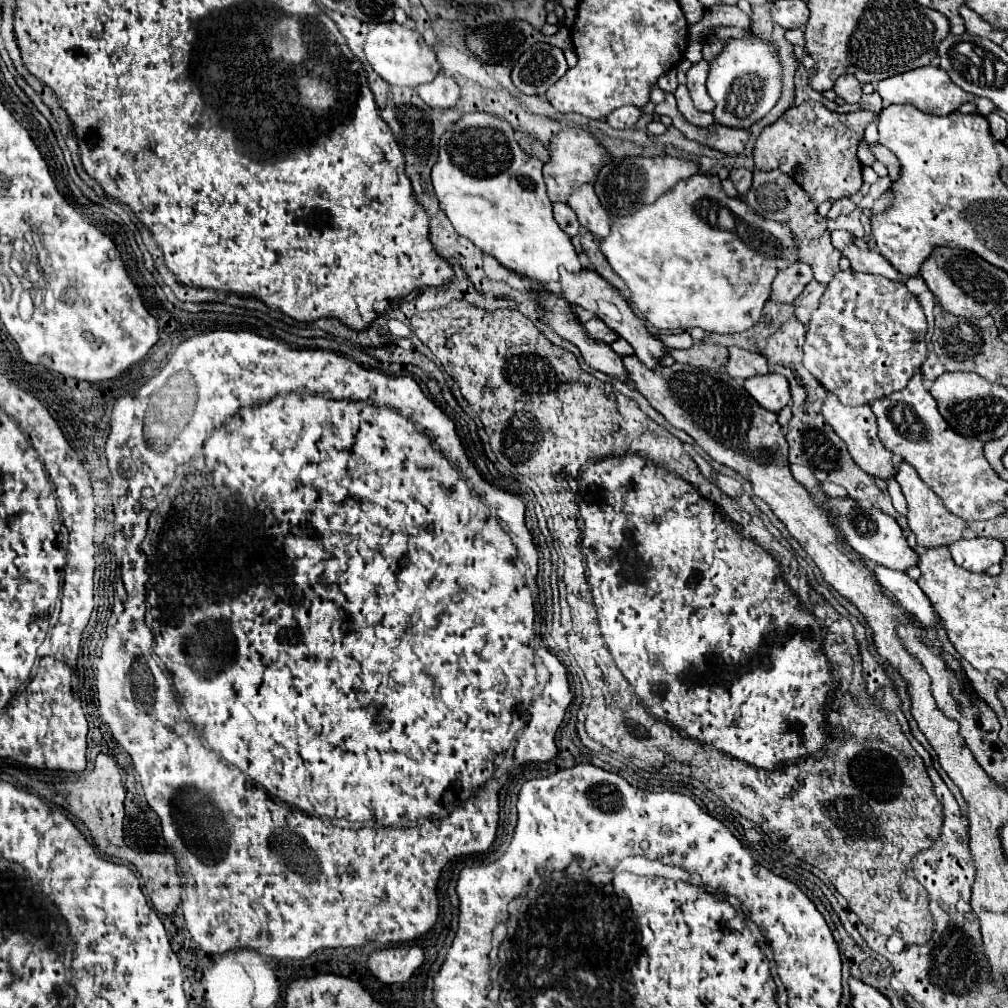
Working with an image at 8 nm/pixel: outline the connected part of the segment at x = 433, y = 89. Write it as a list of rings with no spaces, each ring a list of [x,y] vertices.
[[[440,72],[432,82],[418,86],[416,92],[432,108],[454,108],[460,98],[458,84],[444,72]]]

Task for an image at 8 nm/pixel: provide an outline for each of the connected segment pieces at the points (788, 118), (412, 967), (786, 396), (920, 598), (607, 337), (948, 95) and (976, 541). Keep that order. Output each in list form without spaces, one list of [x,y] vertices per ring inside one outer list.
[[[814,100],[802,102],[800,106],[792,106],[776,122],[766,126],[762,130],[762,134],[756,138],[754,152],[752,152],[756,168],[758,170],[780,168],[786,176],[798,180],[798,184],[810,194],[810,198],[816,204],[822,204],[824,200],[840,200],[844,196],[852,196],[862,186],[862,164],[856,156],[856,150],[858,150],[860,140],[864,138],[866,126],[874,118],[876,118],[876,114],[866,112],[866,110],[858,110],[858,112],[850,112],[850,114],[838,114],[838,112],[828,110],[822,102],[814,102]]]
[[[420,946],[376,950],[368,958],[372,974],[384,984],[406,982],[424,962],[424,950]]]
[[[766,374],[766,376],[752,376],[744,382],[748,394],[766,410],[780,412],[784,406],[790,404],[790,390],[788,380],[782,374]]]
[[[876,566],[874,574],[876,574],[880,586],[884,586],[884,590],[890,596],[894,596],[902,608],[906,608],[922,626],[936,630],[938,614],[934,612],[932,602],[926,598],[926,594],[920,590],[920,586],[906,572]]]
[[[592,318],[592,320],[584,322],[584,328],[594,340],[602,340],[606,344],[612,344],[618,340],[618,334],[614,334],[614,330],[610,330],[600,318]]]
[[[926,66],[926,68],[918,68],[918,70],[910,70],[906,74],[898,74],[894,78],[886,78],[882,82],[878,82],[876,86],[878,94],[882,96],[884,100],[884,106],[890,106],[890,104],[912,104],[916,106],[918,110],[922,110],[924,114],[936,114],[936,116],[946,116],[954,110],[958,110],[958,106],[962,102],[974,102],[978,106],[978,112],[982,116],[988,116],[990,112],[996,110],[994,102],[986,100],[986,98],[978,98],[974,94],[968,94],[964,92],[962,88],[958,88],[950,76],[940,68],[940,66]]]
[[[972,538],[950,544],[952,558],[958,566],[970,572],[986,572],[992,564],[1004,558],[1004,544],[996,538]]]

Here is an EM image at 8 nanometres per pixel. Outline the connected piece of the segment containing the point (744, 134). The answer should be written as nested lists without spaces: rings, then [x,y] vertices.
[[[666,94],[664,104],[656,106],[656,114],[666,114],[672,118],[674,126],[690,140],[696,140],[704,146],[710,146],[714,150],[720,150],[728,156],[738,156],[740,152],[744,152],[744,146],[748,142],[750,132],[748,130],[734,130],[730,126],[722,126],[718,122],[710,124],[710,126],[694,126],[690,124],[676,108],[676,100],[672,94]]]

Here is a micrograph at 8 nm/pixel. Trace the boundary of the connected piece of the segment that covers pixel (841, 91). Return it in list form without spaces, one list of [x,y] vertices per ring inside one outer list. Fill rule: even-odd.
[[[840,76],[836,80],[834,92],[848,104],[854,104],[854,102],[860,102],[862,98],[862,84],[854,76]]]

